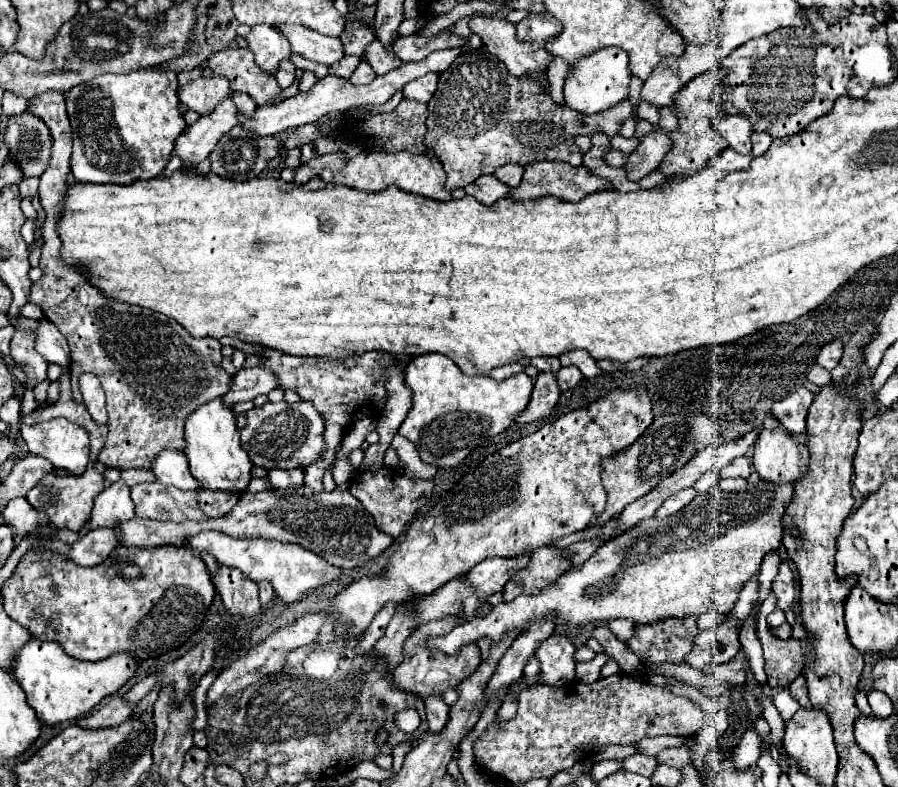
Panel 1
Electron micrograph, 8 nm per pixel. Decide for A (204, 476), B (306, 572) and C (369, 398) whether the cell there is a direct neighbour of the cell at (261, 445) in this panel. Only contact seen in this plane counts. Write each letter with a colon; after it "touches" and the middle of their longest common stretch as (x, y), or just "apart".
A: touches (241, 443)
B: apart
C: touches (323, 430)

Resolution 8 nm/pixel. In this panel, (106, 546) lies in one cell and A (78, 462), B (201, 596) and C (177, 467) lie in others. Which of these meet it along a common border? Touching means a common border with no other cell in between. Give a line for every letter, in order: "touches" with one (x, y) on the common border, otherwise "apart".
A: apart
B: touches (94, 564)
C: apart

